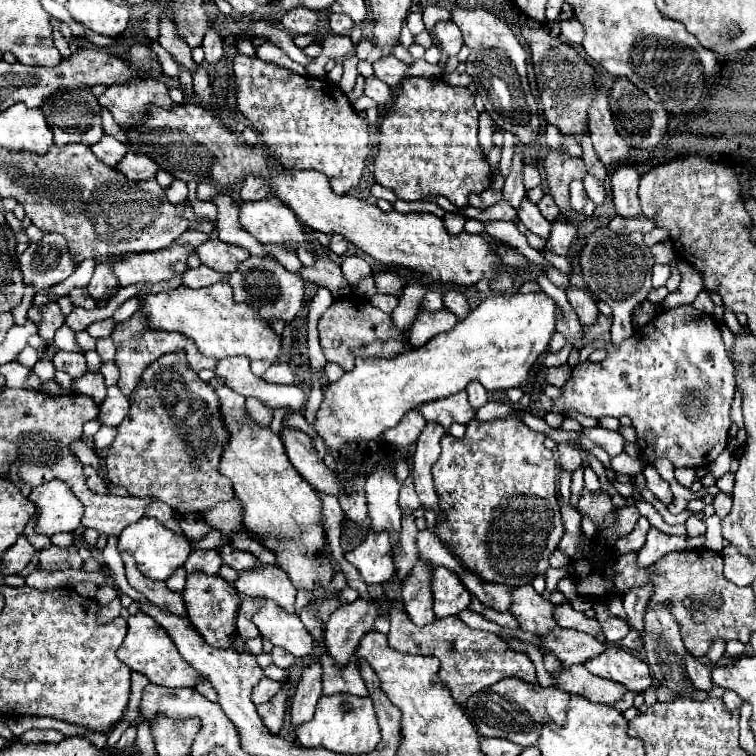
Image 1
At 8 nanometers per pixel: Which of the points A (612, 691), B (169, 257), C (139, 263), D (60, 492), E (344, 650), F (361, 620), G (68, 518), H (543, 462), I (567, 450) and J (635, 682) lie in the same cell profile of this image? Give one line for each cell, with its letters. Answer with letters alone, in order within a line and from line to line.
A
B C
D G
E F
H
I
J

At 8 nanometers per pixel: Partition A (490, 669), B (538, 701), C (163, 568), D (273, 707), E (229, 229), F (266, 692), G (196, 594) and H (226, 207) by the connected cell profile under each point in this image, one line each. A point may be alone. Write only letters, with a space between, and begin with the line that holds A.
A
B
C
D
E H
F
G

